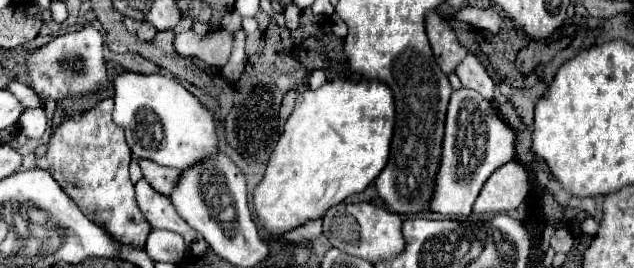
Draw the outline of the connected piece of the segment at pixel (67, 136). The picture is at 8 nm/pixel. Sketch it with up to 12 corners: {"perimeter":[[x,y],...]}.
{"perimeter":[[108,97],[66,117],[36,167],[96,225],[144,249],[132,153]]}

